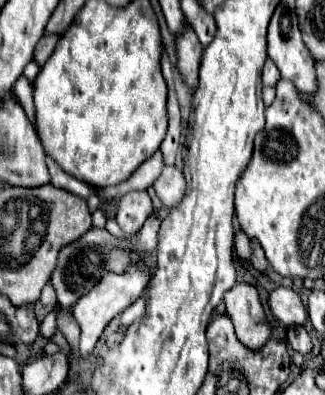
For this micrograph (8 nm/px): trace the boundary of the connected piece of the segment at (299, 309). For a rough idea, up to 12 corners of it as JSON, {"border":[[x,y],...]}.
{"border":[[286,286],[268,294],[272,316],[286,326],[302,326],[308,312]]}

